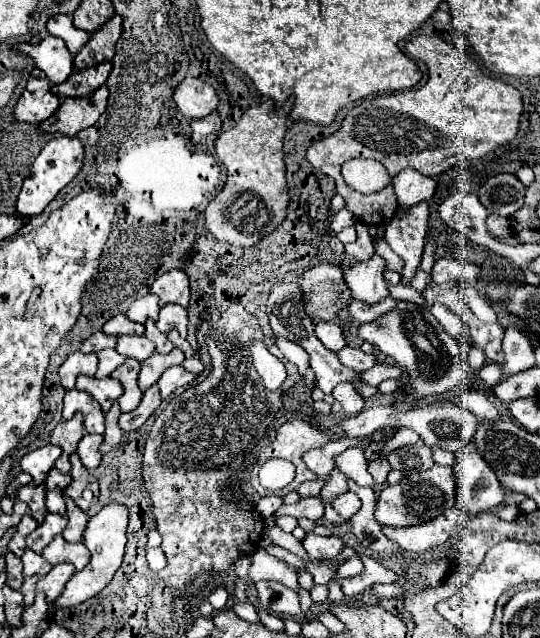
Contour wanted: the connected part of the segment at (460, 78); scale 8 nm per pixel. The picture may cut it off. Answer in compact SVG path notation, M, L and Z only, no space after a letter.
M414 37L406 43L406 49L408 55L414 55L430 67L430 79L414 89L364 99L350 109L334 135L314 141L308 149L312 167L336 181L336 191L344 197L346 209L364 225L386 225L394 217L398 201L392 185L386 185L376 195L362 195L350 189L340 175L344 161L352 157L370 157L380 161L390 177L406 167L434 177L454 167L458 161L480 159L496 147L510 143L518 133L520 115L524 111L518 89L484 75L468 53L462 53L440 37Z

